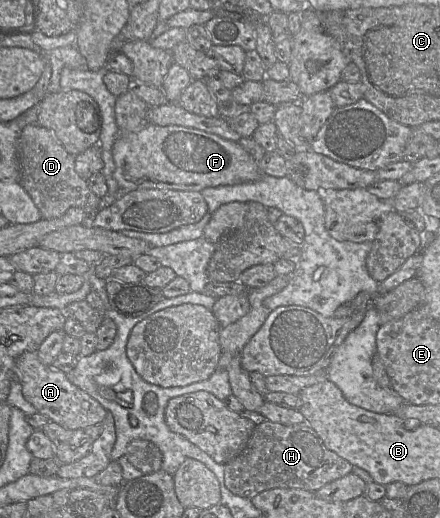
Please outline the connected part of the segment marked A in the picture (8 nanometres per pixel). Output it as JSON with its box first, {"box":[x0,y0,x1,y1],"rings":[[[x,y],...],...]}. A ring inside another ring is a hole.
{"box":[16,352,107,430],"rings":[[[37,352],[22,353],[16,359],[16,368],[24,398],[50,421],[69,430],[83,429],[104,422],[107,410],[97,400],[75,386],[68,379],[67,374],[45,365]]]}

